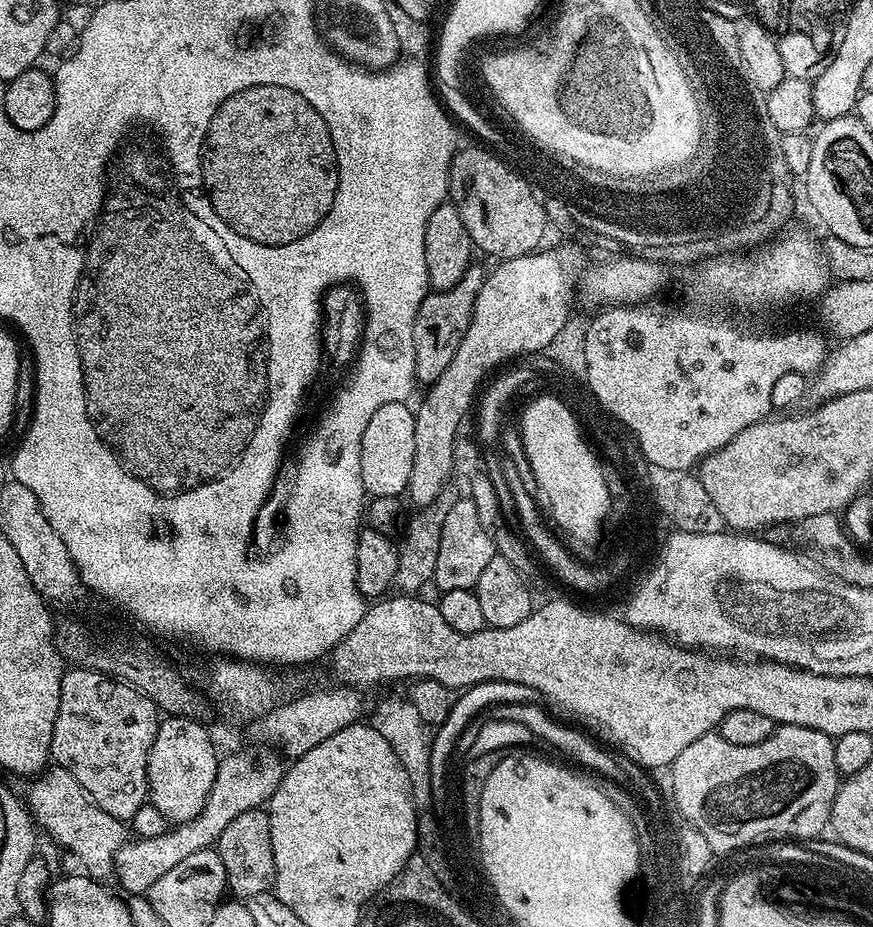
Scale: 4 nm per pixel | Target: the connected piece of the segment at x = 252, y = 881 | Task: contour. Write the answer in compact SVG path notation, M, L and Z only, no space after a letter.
M263 807L251 808L244 814L238 814L226 830L222 830L218 841L218 851L222 858L222 866L226 866L227 891L236 898L247 898L252 895L272 892L276 883L274 870L274 846L270 842L270 818Z

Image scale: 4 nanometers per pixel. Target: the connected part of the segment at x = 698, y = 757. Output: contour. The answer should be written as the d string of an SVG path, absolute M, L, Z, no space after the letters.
M782 724L777 727L775 732L770 734L770 738L766 738L766 742L758 742L758 746L734 746L734 742L726 742L726 738L722 738L719 734L709 734L698 738L694 742L690 742L690 746L686 746L686 750L682 750L682 754L678 754L678 758L674 758L674 762L670 765L670 773L672 772L672 796L676 799L675 811L689 825L697 828L706 838L712 847L713 853L732 852L735 848L744 848L747 844L752 846L769 845L773 842L807 842L815 840L821 835L823 828L829 827L832 818L832 803L836 797L836 789L842 783L842 777L836 770L836 762L834 760L835 739L826 734L822 734L818 730L810 730L806 726L794 726L793 724Z

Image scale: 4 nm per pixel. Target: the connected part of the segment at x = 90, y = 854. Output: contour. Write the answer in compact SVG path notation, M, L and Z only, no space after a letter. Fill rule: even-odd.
M52 766L31 781L26 792L26 803L33 820L52 840L57 840L68 852L80 859L85 873L93 878L108 878L114 872L116 852L129 839L130 832L125 821L115 820L64 768ZM52 768L52 769L51 769ZM33 783L33 784L32 784ZM125 828L125 829L124 829Z

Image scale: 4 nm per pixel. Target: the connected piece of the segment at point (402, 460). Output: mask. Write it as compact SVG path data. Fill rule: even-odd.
M407 403L381 406L362 433L362 486L369 497L399 496L408 491L410 470L414 470L414 426L416 413Z

